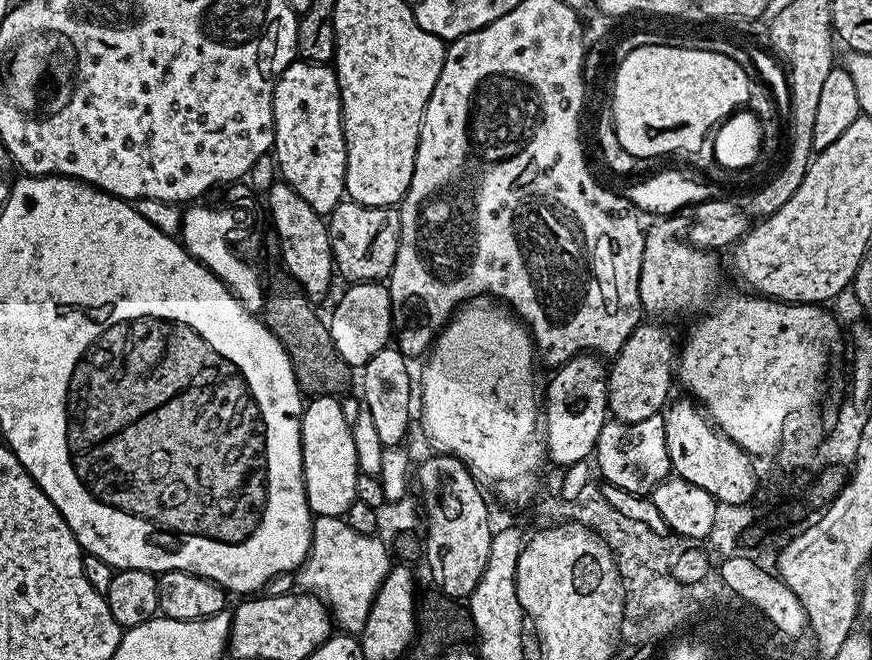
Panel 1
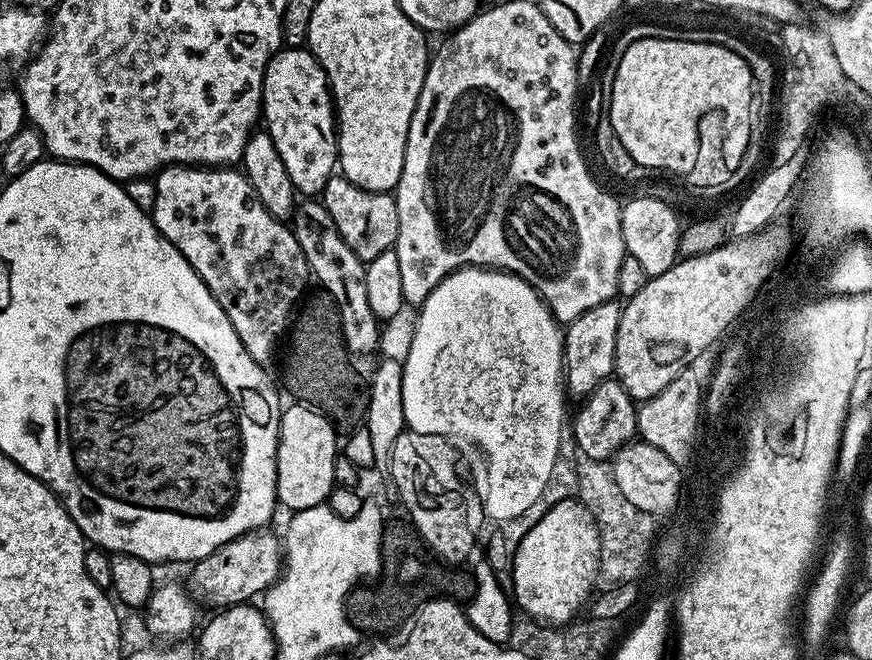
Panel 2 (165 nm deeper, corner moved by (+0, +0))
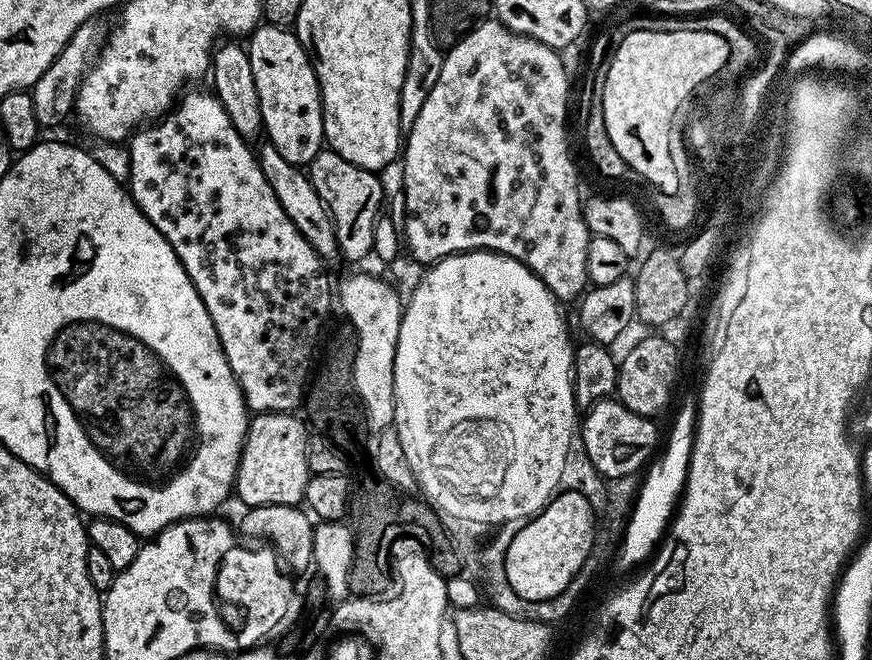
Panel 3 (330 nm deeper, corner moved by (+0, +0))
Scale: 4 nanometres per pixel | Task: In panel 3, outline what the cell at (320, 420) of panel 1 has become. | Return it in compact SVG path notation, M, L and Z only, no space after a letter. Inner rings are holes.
M261 412L249 419L234 489L244 506L257 508L259 504L299 505L303 501L310 475L306 462L310 428L298 417L290 412Z

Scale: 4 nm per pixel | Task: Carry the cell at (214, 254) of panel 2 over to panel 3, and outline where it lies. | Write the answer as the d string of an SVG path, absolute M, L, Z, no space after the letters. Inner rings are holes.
M185 91L179 97L178 103L172 111L159 120L141 126L132 133L126 147L130 158L130 174L127 183L130 185L130 195L142 210L142 214L154 227L170 242L174 254L182 262L186 274L194 282L210 318L214 322L214 330L220 339L222 350L226 354L226 362L230 362L230 370L238 382L238 386L244 392L244 403L253 413L261 412L290 412L295 413L296 407L301 407L306 396L306 389L313 375L312 359L316 356L316 347L320 344L320 335L328 324L328 315L334 306L334 284L328 281L324 273L325 261L315 252L314 246L298 230L298 226L287 217L286 211L275 197L274 190L260 169L257 153L250 147L249 141L243 140L234 130L234 122L230 122L230 114L222 106L222 102L211 91L191 92Z

